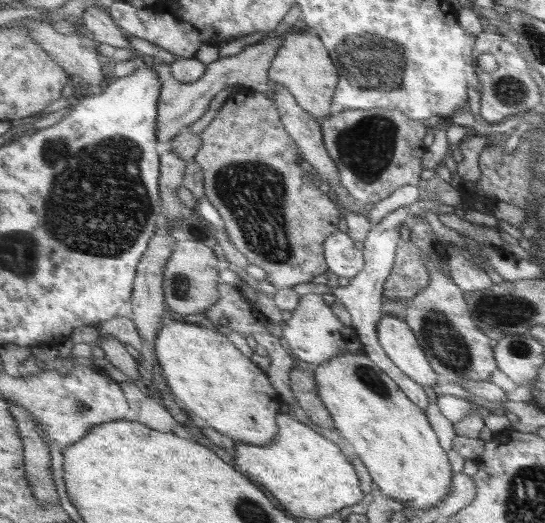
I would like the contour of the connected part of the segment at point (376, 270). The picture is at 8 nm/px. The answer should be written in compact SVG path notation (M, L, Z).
M425 191L420 198L413 204L402 206L384 216L382 220L375 226L373 226L364 242L364 250L362 252L365 260L364 268L354 277L349 280L349 284L345 287L332 288L326 284L317 284L313 282L302 284L295 284L292 290L298 293L300 296L314 293L317 295L332 294L336 296L351 314L351 327L358 335L360 342L363 344L365 355L372 361L375 361L376 366L379 366L399 387L402 391L421 409L424 410L428 406L429 398L424 392L424 387L419 385L415 380L412 380L409 376L406 376L393 362L388 358L385 350L381 347L379 340L377 339L376 327L379 320L383 317L382 314L382 300L384 283L391 273L392 267L395 264L395 253L397 245L399 244L399 230L403 224L410 223L414 219L418 219L424 216L426 212L432 210L436 212L441 202L438 197L431 197L428 192Z

